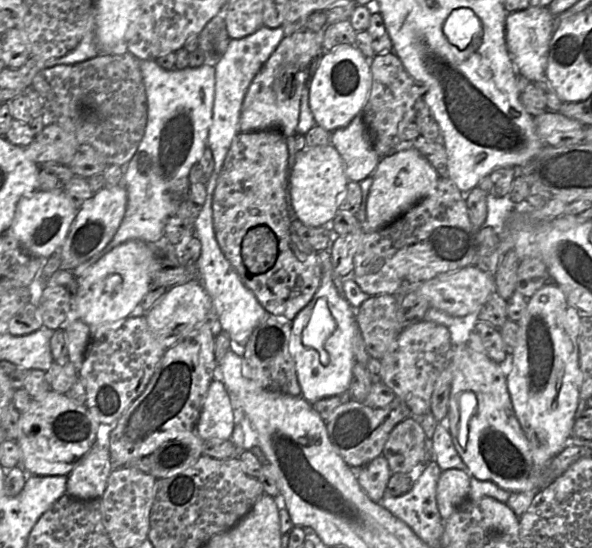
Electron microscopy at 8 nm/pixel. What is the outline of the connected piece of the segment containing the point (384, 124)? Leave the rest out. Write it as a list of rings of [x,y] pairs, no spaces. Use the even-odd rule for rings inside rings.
[[[395,53],[375,55],[371,60],[372,84],[362,110],[363,121],[372,146],[380,160],[393,153],[399,144],[398,127],[403,120],[416,121],[414,105],[424,95],[424,87],[413,80]]]

